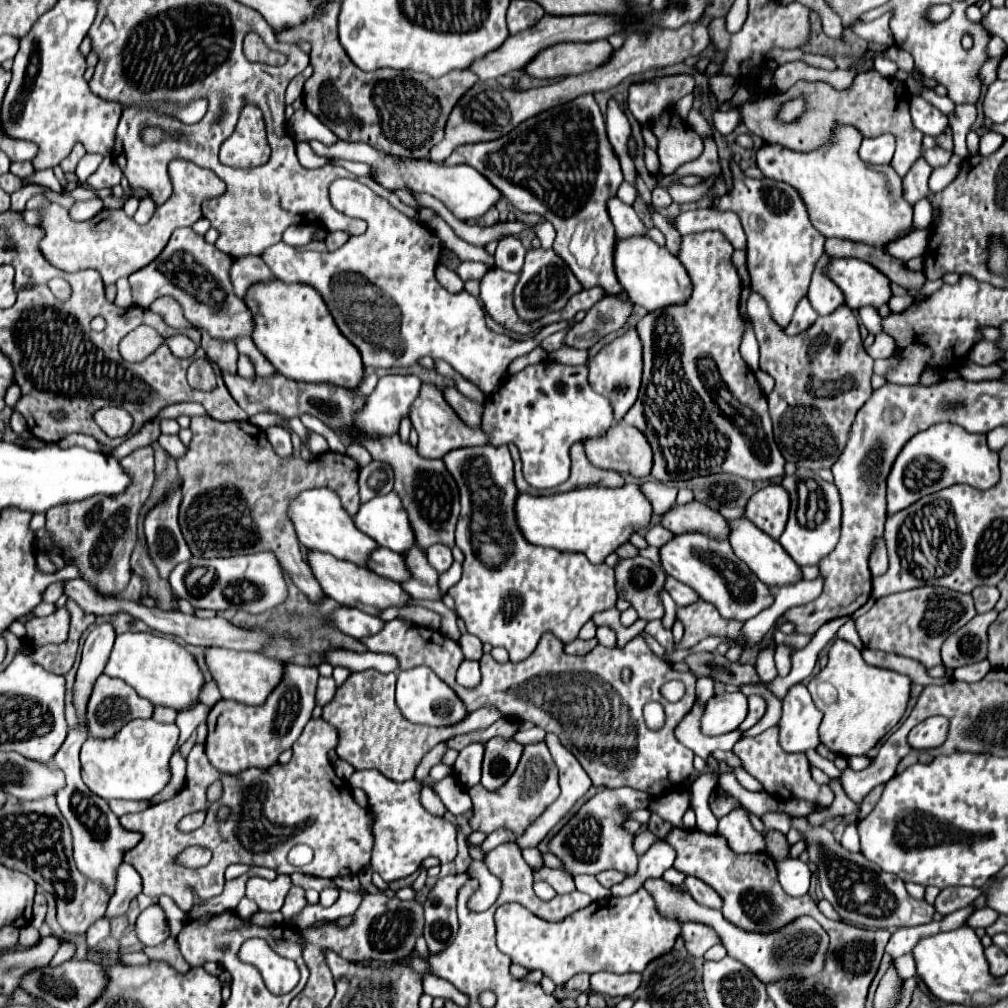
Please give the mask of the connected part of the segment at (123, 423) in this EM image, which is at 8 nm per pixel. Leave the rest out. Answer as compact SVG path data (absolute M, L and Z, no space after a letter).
M102 407L94 413L94 421L98 423L98 427L108 435L108 437L124 437L128 435L130 427L132 427L132 419L126 411L122 411L116 407Z

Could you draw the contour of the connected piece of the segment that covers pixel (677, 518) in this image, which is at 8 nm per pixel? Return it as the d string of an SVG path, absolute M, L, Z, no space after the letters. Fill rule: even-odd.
M694 501L688 505L676 505L672 507L664 517L662 525L670 529L674 535L692 533L698 531L702 535L708 535L712 539L728 539L730 527L728 521L714 509Z

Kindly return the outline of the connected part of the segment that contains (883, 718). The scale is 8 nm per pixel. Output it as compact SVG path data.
M834 639L828 655L828 665L808 683L814 705L824 713L820 741L844 757L866 755L904 715L910 679L902 673L866 665L862 653L844 639Z

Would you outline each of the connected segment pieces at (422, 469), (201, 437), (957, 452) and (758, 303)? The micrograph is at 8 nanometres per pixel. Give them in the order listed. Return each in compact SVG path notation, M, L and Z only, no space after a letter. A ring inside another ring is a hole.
M398 435L392 437L380 437L374 441L362 443L372 459L386 461L394 467L394 491L400 495L402 505L410 517L416 543L420 547L430 547L436 543L444 543L454 547L454 529L458 521L458 485L454 483L452 475L446 471L446 465L442 459L424 459L418 455L418 451L410 443L402 443Z
M194 417L190 423L192 443L188 445L188 453L178 459L178 471L184 479L182 485L182 505L180 505L180 529L184 539L196 557L234 557L234 555L248 555L258 553L264 549L272 549L278 555L280 565L290 575L290 579L298 585L298 589L308 597L310 603L318 605L326 595L322 595L320 583L314 579L308 563L304 563L298 539L294 535L294 525L288 517L288 505L306 489L316 487L330 487L332 491L342 491L342 505L344 509L354 515L358 513L360 499L358 499L358 463L348 455L340 455L334 451L322 453L318 459L306 463L302 459L280 459L274 449L270 447L266 433L248 423L248 421L214 421L210 417Z
M938 423L914 435L898 453L894 467L886 479L886 511L902 511L916 503L920 497L936 493L954 483L966 483L976 489L988 489L1000 479L998 453L986 445L986 435L970 433L954 423Z
M734 251L732 263L742 285L750 289L748 313L760 343L760 369L770 373L776 381L774 391L768 397L774 439L788 463L810 467L814 471L830 469L848 441L848 429L856 411L872 395L870 377L874 359L862 345L858 319L854 311L842 303L838 311L818 317L810 329L802 331L802 335L786 335L784 329L770 319L762 295L752 291L746 271L746 251Z

